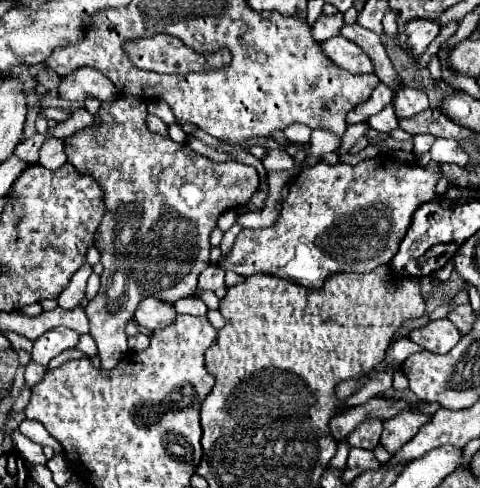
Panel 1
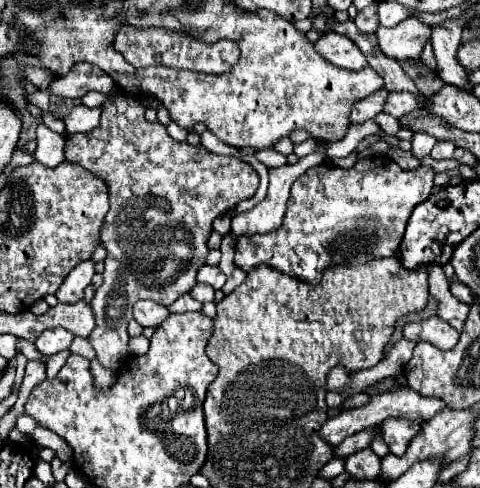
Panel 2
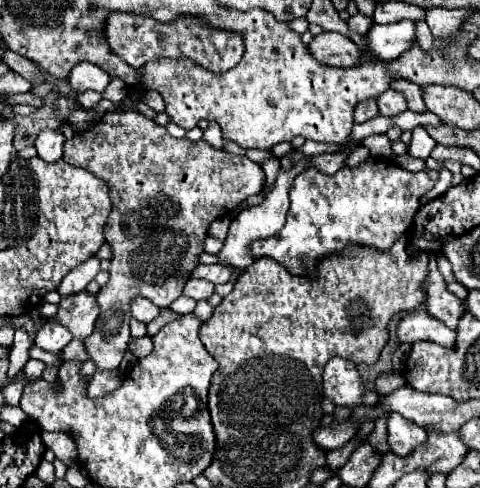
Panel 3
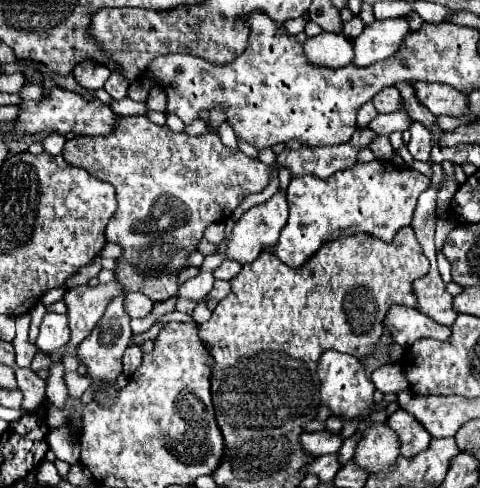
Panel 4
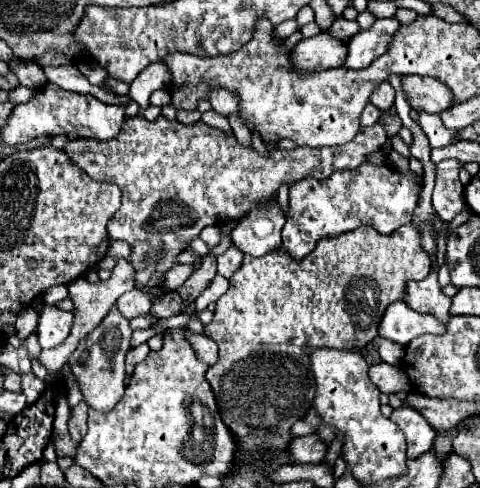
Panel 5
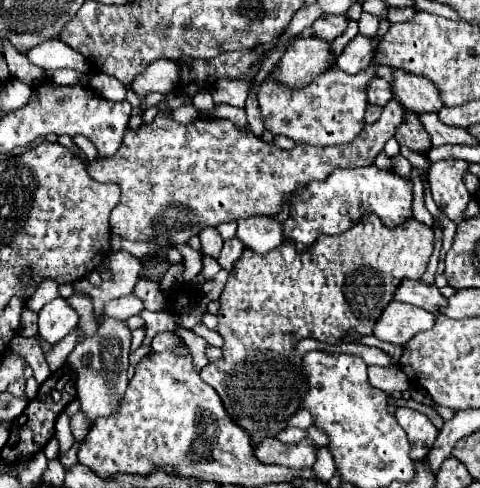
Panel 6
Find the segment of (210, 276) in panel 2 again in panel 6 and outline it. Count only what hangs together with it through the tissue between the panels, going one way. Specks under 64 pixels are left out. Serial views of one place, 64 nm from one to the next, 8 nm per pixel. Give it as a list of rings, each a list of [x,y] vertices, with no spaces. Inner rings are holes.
[[[236,238],[226,240],[226,242],[224,242],[224,248],[222,248],[222,252],[220,252],[218,264],[220,264],[222,268],[226,268],[226,270],[232,270],[232,264],[240,258],[242,250],[244,250],[244,244],[240,244],[240,240],[236,240]]]

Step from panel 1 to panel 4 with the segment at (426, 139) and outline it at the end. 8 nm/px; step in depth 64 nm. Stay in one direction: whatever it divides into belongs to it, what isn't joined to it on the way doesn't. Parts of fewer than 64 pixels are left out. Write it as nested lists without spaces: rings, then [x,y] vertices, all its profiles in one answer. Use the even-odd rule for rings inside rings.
[[[412,122],[410,124],[410,142],[408,142],[408,150],[414,156],[414,160],[422,160],[422,162],[430,162],[430,134],[426,132],[426,128],[422,128],[420,122]]]

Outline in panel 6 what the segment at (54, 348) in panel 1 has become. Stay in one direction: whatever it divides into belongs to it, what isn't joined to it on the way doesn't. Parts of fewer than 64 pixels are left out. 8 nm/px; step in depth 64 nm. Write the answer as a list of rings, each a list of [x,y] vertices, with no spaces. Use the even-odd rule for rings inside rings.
[[[58,296],[56,300],[44,304],[44,308],[40,310],[40,320],[38,320],[38,334],[50,342],[56,344],[60,342],[66,334],[70,334],[78,324],[78,314],[74,308],[70,308],[70,304],[66,302],[66,298]]]

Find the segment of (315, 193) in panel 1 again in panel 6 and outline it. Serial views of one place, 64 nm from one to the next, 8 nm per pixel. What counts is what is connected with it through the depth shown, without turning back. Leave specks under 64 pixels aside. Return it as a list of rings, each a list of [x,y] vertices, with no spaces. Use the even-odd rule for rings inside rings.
[[[376,166],[356,170],[334,170],[324,182],[310,182],[298,188],[292,198],[290,216],[284,222],[284,236],[296,242],[302,252],[316,242],[320,234],[342,234],[346,232],[364,212],[376,214],[384,224],[398,226],[412,216],[412,186],[406,178],[396,172],[378,170]]]

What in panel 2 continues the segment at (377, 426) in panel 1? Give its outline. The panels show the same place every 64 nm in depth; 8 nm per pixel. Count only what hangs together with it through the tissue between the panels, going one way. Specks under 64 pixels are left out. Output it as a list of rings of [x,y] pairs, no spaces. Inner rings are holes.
[[[360,430],[354,436],[348,436],[340,446],[336,446],[334,448],[334,456],[346,460],[356,450],[362,450],[362,448],[370,446],[370,440],[372,440],[372,430]]]

